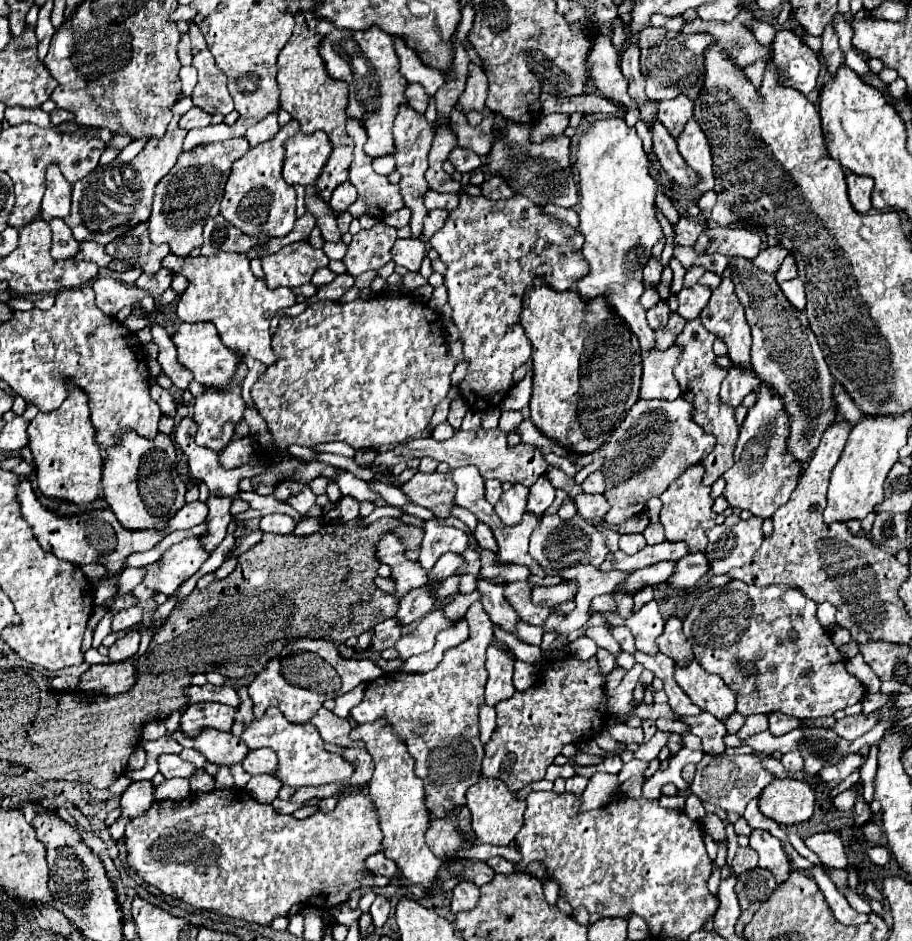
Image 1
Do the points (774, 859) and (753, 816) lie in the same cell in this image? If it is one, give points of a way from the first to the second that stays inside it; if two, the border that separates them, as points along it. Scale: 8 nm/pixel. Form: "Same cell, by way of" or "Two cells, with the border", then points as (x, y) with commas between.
Two cells, with the border (753, 829), (765, 830), (766, 832), (772, 834), (772, 836), (778, 838), (778, 840), (781, 840), (781, 843), (784, 844)

